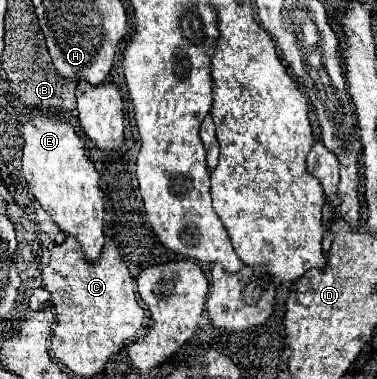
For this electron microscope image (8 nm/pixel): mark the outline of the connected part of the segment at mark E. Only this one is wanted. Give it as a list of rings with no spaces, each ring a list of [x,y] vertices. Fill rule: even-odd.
[[[33,113],[23,121],[23,173],[29,183],[29,191],[53,215],[55,223],[67,235],[77,237],[83,253],[89,261],[97,261],[103,249],[103,193],[99,189],[99,173],[87,153],[87,143],[77,131],[75,123],[69,123],[57,115]]]

